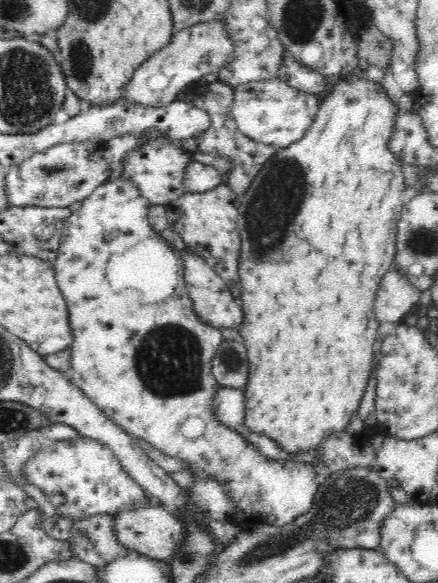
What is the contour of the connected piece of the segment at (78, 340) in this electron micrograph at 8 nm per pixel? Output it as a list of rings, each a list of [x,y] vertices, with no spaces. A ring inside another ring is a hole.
[[[122,175],[99,185],[82,201],[81,207],[64,221],[54,268],[59,289],[63,291],[63,297],[67,301],[71,331],[75,339],[69,345],[72,359],[69,378],[129,435],[147,440],[147,443],[163,453],[187,462],[194,473],[223,484],[235,509],[245,517],[254,518],[260,524],[277,527],[293,524],[293,521],[305,516],[311,509],[320,479],[315,474],[313,464],[307,465],[307,462],[293,458],[289,461],[269,459],[252,443],[245,441],[240,433],[225,427],[217,419],[213,400],[220,385],[212,374],[212,359],[224,337],[219,328],[206,324],[195,313],[193,300],[186,288],[182,260],[177,260],[177,273],[181,274],[179,287],[165,301],[142,304],[133,288],[125,287],[119,293],[111,289],[106,267],[113,254],[125,253],[143,239],[163,239],[148,220],[150,206],[150,201],[141,195],[137,186]],[[111,231],[117,231],[117,236],[105,241]],[[193,416],[201,417],[206,425],[200,437],[189,439],[180,429],[185,420]]]

